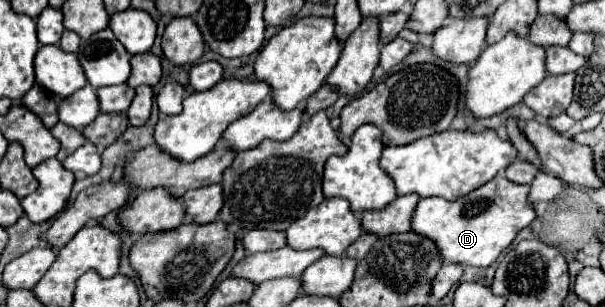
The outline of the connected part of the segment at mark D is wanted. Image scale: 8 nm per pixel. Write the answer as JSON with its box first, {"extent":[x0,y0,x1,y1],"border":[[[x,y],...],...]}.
{"extent":[412,175,536,267],"border":[[[498,175],[484,187],[478,187],[456,201],[426,197],[418,201],[412,217],[412,229],[420,235],[432,237],[440,247],[444,261],[488,267],[514,241],[514,237],[536,219],[536,211],[528,203],[528,193],[530,185],[518,185],[504,175]]]}

